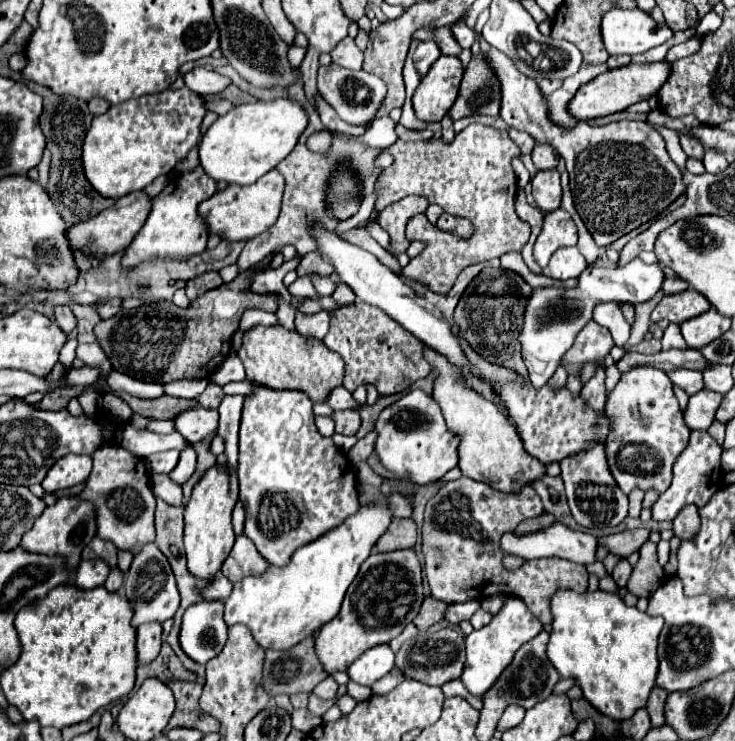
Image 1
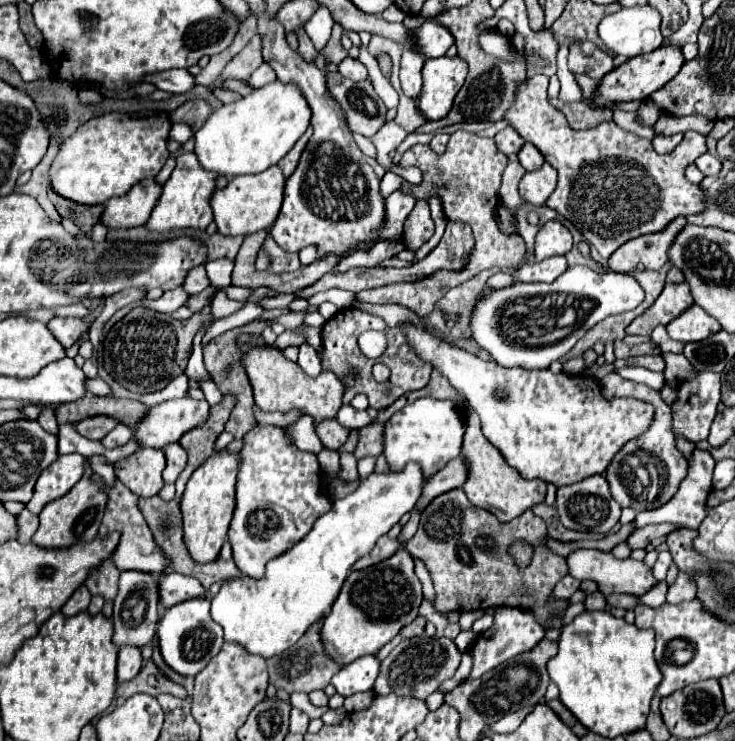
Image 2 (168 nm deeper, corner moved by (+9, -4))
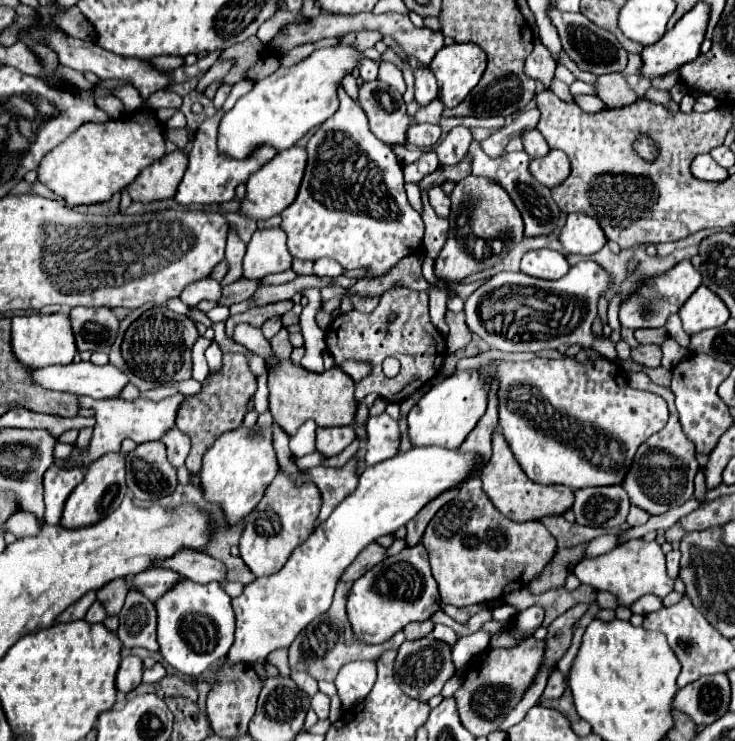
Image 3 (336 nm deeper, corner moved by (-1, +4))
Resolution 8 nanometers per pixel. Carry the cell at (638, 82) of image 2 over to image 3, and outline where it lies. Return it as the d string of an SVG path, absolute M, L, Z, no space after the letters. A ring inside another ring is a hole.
M700 1L698 5L694 5L694 9L690 9L676 25L672 31L666 31L666 35L654 43L642 49L642 77L648 79L658 79L670 71L676 71L678 67L682 67L688 61L694 61L700 55L700 45L706 33L706 25L708 25L708 5L704 1Z

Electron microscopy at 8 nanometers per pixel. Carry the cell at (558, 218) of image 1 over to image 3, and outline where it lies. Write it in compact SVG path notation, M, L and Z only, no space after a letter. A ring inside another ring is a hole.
M570 213L566 219L566 225L562 227L558 241L562 243L566 253L580 253L580 255L592 255L602 249L606 243L604 233L600 231L600 225L580 213Z

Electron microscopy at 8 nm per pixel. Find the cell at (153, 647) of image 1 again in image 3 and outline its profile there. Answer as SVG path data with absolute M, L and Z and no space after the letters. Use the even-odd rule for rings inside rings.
M128 655L122 659L118 675L116 675L116 687L122 693L130 693L132 689L136 689L142 683L142 659L136 655Z

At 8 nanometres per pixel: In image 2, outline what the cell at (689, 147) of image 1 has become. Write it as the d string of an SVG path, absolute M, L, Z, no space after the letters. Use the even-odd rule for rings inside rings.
M654 135L652 139L652 145L658 153L670 153L678 143L682 141L682 135L672 135L672 137L666 137L666 135Z

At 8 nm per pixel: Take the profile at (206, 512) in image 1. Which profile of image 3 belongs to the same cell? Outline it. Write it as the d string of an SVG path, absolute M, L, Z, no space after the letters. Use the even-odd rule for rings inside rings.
M238 427L234 431L220 435L214 447L206 451L198 477L200 477L200 487L204 491L204 499L208 503L218 503L226 521L230 525L236 525L262 499L264 487L268 485L268 481L274 479L276 471L278 471L278 461L272 447L272 431L270 429L258 431L256 427L254 429Z

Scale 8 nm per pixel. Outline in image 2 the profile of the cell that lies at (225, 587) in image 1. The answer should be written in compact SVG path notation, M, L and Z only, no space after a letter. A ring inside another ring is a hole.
M168 573L164 577L158 577L158 599L162 607L172 607L174 603L182 603L186 599L202 595L204 587L192 577L180 573Z

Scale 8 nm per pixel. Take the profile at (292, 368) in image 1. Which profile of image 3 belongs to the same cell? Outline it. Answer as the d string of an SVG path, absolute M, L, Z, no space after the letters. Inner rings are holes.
M278 359L278 363L268 371L268 389L270 413L288 435L294 435L308 419L316 419L318 427L342 427L352 425L354 421L354 381L338 367L332 367L324 373L312 373L300 365L294 365L290 359Z

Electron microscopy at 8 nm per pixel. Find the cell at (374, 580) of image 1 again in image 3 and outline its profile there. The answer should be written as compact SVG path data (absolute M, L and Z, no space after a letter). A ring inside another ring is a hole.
M422 543L402 549L398 555L384 559L384 563L378 563L360 579L356 579L346 605L354 637L366 645L384 643L408 623L424 621L438 609L440 595L436 581L430 573L428 553Z

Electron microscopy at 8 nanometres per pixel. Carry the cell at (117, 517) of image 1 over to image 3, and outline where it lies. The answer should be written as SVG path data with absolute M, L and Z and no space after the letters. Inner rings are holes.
M180 549L176 551L176 555L156 561L156 567L178 571L180 575L196 583L210 583L210 581L224 583L226 579L226 567L214 557L196 549L184 549L184 551Z

